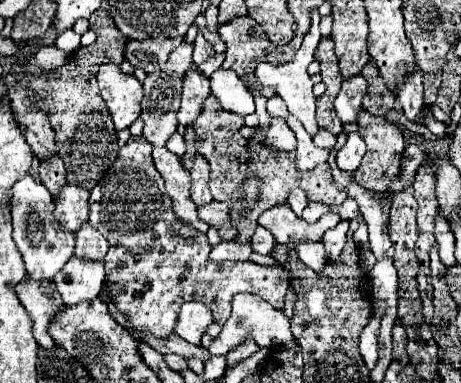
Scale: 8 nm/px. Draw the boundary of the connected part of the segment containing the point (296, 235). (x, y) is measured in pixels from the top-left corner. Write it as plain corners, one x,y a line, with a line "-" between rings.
288,204
282,206
274,206
265,210
259,216
259,224
265,226
279,244
283,246
293,246
297,248
303,240
309,242
319,242
325,234
325,230
333,228
337,224
335,216
325,216
317,222
307,222
291,210

